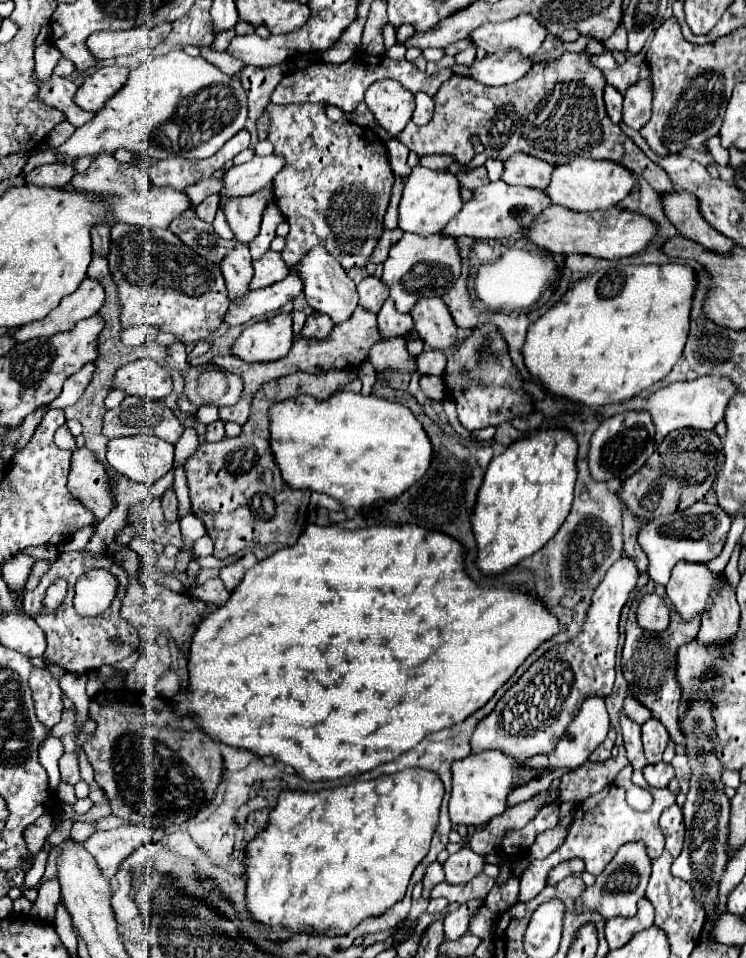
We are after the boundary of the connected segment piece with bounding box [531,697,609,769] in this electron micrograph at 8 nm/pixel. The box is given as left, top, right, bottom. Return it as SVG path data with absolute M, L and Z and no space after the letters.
M589 697L585 699L585 703L581 705L579 715L571 721L571 725L567 727L565 735L559 739L555 751L549 757L537 755L531 759L533 769L535 767L549 767L549 769L559 769L559 767L579 767L581 763L587 761L587 757L595 751L595 747L599 747L603 743L603 739L607 737L609 731L609 715L605 709L605 701L601 697Z

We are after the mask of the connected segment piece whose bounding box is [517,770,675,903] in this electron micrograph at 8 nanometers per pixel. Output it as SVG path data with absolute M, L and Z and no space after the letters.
M635 770L632 775L633 784L647 789L653 795L653 805L647 811L635 811L633 807L629 807L627 799L625 799L625 789L617 787L617 785L607 785L601 793L591 795L583 807L575 813L573 823L569 827L569 835L565 839L565 843L551 853L547 859L533 859L531 865L527 867L527 871L521 877L521 891L519 891L519 903L525 903L529 899L533 899L543 887L545 887L545 877L547 873L556 867L561 861L567 861L571 857L581 857L585 861L585 867L589 873L593 875L601 875L601 871L605 869L605 865L613 859L613 855L617 853L617 849L629 841L641 841L645 843L651 859L657 859L663 851L663 833L659 829L659 815L663 809L671 807L675 803L675 795L665 787L665 789L653 789L647 785L647 781L643 779L643 773Z

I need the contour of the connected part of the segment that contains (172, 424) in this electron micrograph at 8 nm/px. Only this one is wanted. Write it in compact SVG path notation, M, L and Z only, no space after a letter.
M125 397L117 411L105 413L102 432L109 439L145 433L175 443L183 433L183 425L163 401Z

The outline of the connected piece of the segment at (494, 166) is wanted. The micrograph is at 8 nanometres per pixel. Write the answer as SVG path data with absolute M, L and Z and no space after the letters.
M487 159L485 167L487 167L487 173L489 173L489 179L491 179L491 181L499 181L499 179L501 179L501 173L503 173L503 163L501 163L501 161Z

